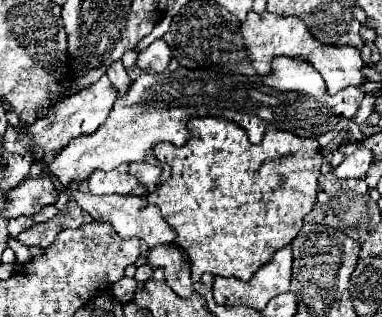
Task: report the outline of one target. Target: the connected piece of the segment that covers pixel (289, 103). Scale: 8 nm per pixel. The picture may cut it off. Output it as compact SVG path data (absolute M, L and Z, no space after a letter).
M274 57L272 59L272 73L260 75L260 77L250 77L248 75L230 75L230 77L218 77L218 73L208 73L202 69L176 69L176 71L162 71L162 73L144 73L136 81L132 81L128 93L120 97L108 119L90 135L90 137L76 137L66 145L48 165L52 175L60 179L60 183L66 187L72 181L82 181L88 179L94 169L102 171L112 171L122 163L132 163L132 161L142 161L144 155L154 147L154 143L160 141L170 141L178 147L182 147L188 137L188 121L192 117L222 117L228 121L234 121L240 125L246 133L250 143L260 143L262 135L266 129L282 129L290 131L298 137L320 137L336 127L336 123L346 117L352 119L356 109L360 107L362 101L362 89L360 87L346 87L338 95L330 95L326 91L326 85L322 81L322 75L306 61L294 59L294 57Z

